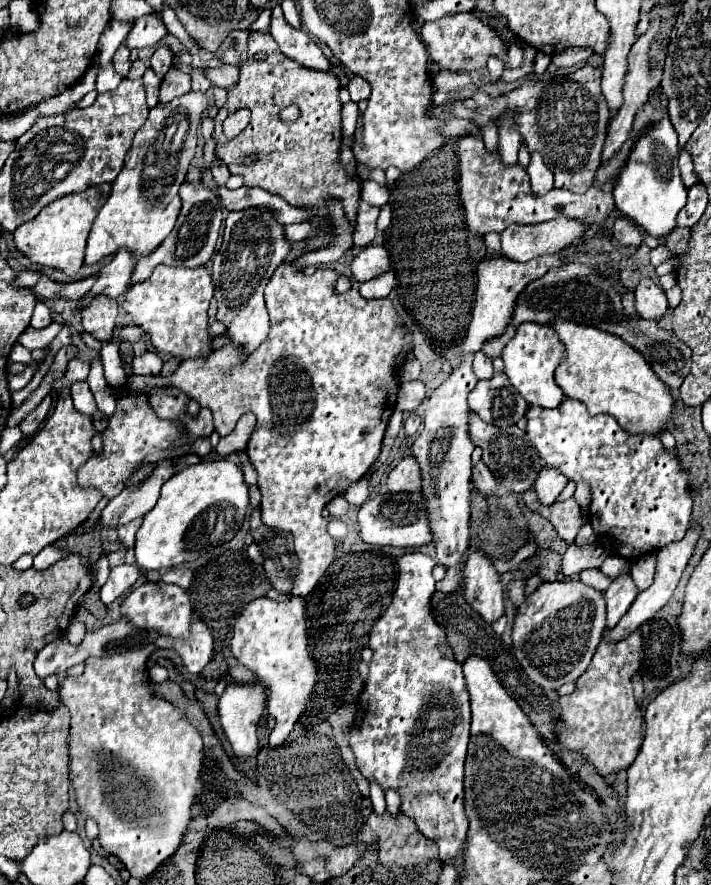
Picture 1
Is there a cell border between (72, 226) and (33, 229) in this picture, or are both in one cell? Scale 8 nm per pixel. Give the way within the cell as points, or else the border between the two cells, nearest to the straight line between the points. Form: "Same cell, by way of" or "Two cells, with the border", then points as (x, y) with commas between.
Same cell, by way of (49, 232)

